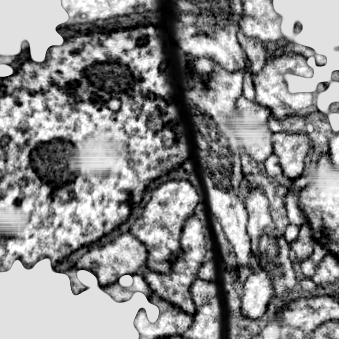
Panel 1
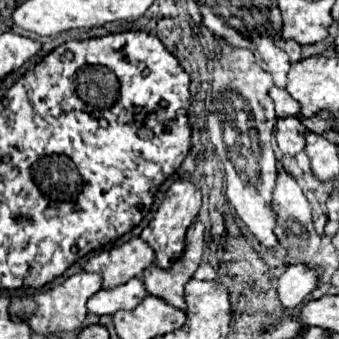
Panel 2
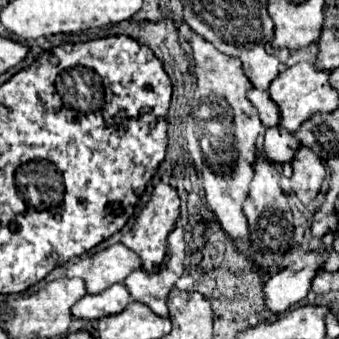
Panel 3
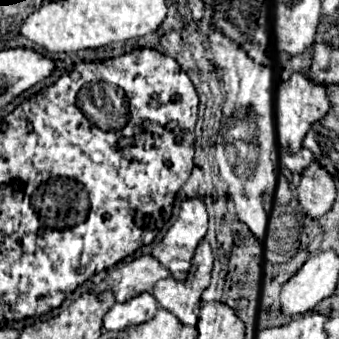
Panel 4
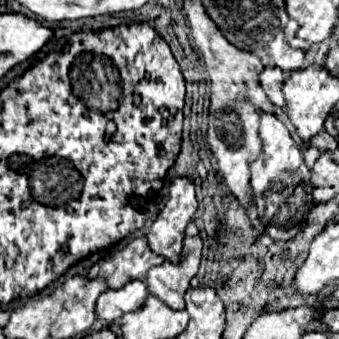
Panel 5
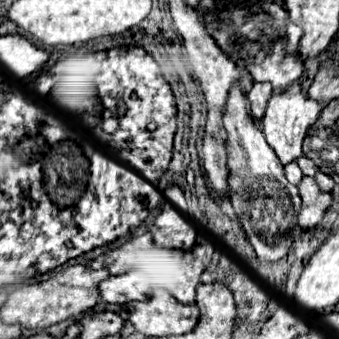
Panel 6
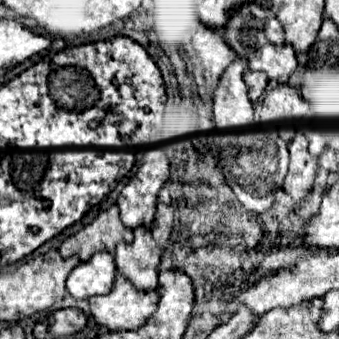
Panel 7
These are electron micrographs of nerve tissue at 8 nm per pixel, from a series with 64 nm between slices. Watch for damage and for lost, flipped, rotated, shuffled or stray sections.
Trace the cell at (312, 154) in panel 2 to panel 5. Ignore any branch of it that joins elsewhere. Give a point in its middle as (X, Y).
(329, 179)

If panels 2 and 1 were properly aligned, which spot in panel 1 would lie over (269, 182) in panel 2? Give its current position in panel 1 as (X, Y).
(238, 184)

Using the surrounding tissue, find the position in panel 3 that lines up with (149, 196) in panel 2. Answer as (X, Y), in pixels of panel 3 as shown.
(129, 200)

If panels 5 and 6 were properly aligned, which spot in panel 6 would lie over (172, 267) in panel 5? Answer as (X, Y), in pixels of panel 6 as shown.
(183, 258)

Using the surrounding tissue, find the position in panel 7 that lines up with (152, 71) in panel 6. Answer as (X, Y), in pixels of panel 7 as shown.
(145, 59)

